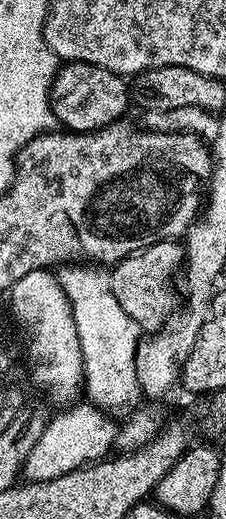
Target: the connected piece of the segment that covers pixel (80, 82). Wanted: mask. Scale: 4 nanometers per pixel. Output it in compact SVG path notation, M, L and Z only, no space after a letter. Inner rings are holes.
M69 61L61 64L52 80L50 91L52 110L57 122L65 130L74 133L89 133L121 120L130 106L130 85L121 74L106 71L97 65Z

